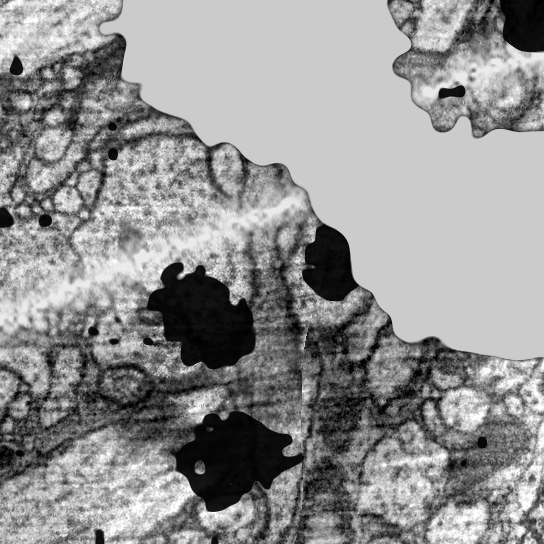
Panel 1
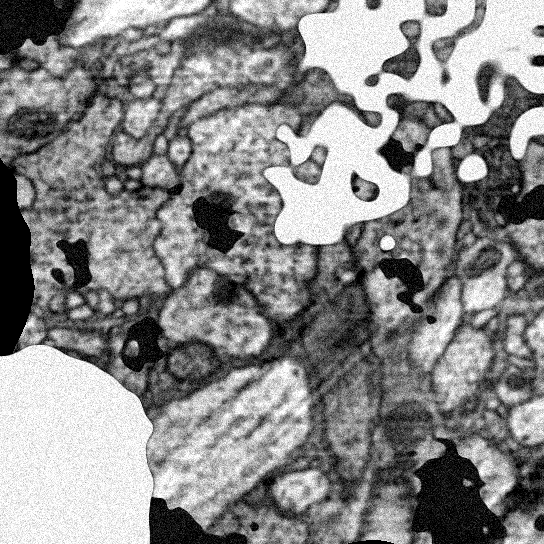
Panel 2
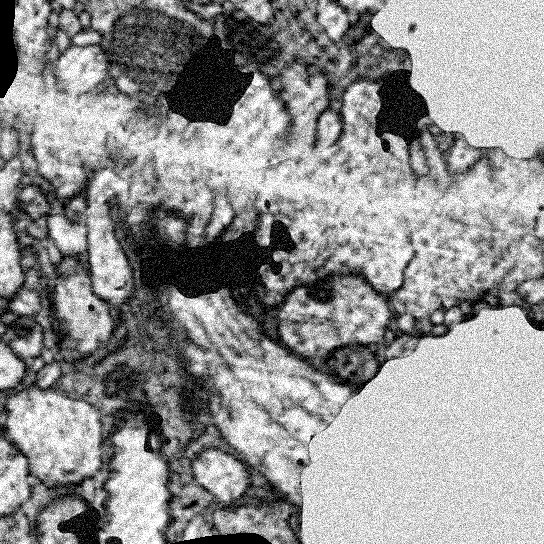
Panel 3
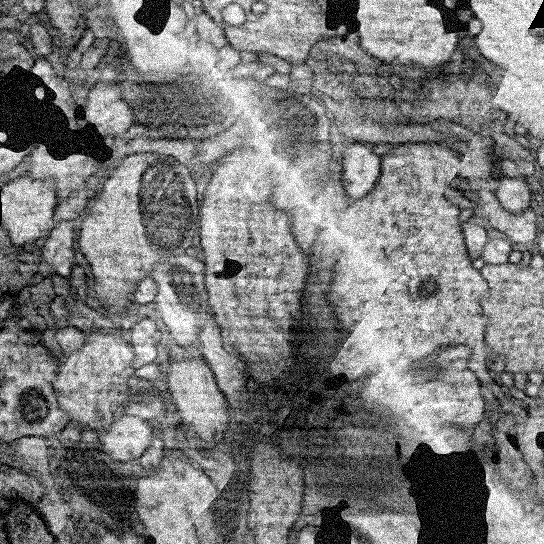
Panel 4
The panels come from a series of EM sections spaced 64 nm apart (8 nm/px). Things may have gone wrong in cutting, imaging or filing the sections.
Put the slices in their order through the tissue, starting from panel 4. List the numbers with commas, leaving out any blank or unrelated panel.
4, 1, 2, 3

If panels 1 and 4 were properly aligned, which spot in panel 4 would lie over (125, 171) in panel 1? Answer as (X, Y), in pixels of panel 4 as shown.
(439, 219)

